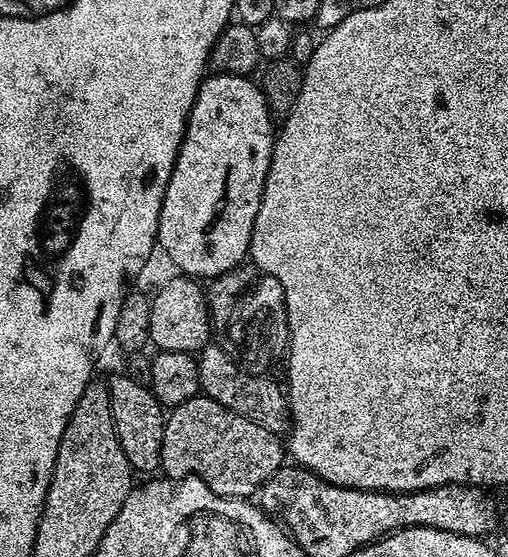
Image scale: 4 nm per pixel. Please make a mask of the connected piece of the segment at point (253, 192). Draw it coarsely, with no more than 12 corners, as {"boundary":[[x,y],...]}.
{"boundary":[[252,77],[197,89],[160,249],[208,280],[246,261],[275,122]]}

